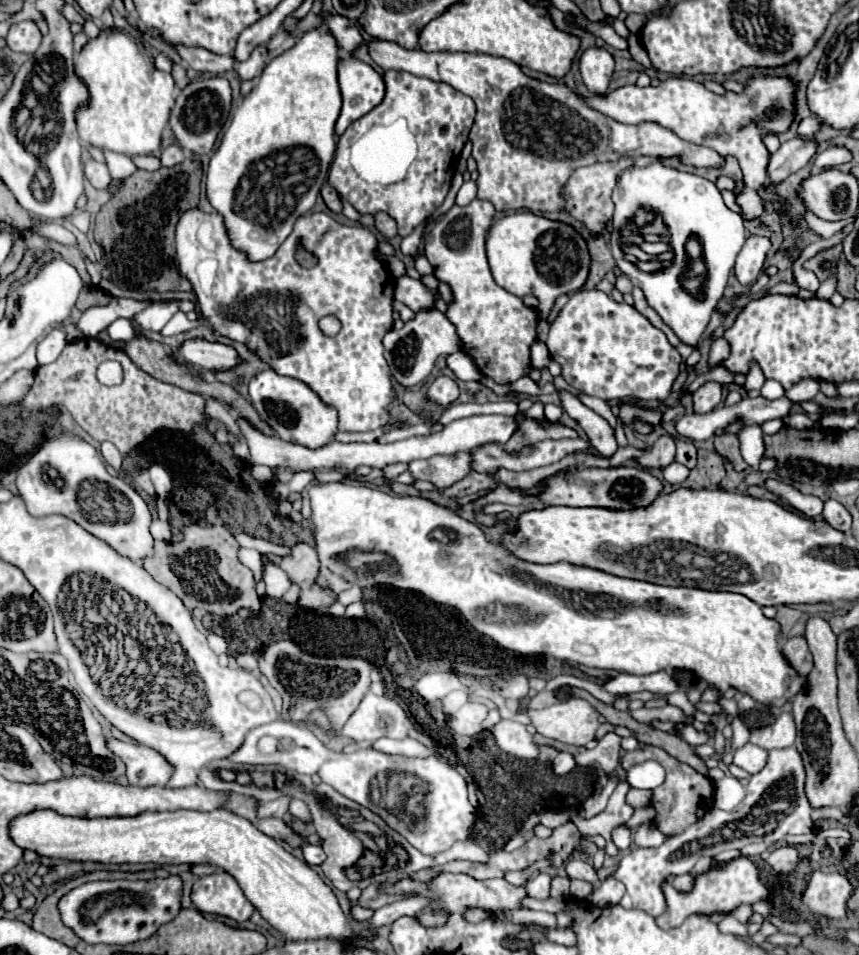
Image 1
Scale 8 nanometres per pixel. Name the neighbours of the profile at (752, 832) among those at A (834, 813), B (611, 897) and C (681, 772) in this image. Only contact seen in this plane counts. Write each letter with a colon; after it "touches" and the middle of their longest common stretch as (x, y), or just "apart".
A: touches (810, 817)
B: touches (622, 886)
C: touches (690, 825)

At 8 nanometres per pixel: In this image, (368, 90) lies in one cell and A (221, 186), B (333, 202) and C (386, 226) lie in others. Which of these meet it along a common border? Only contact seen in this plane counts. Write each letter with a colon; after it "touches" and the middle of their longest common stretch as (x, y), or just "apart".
A: touches (340, 96)
B: apart
C: apart

